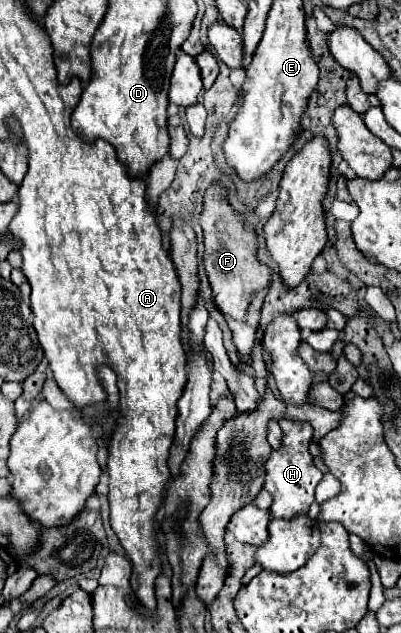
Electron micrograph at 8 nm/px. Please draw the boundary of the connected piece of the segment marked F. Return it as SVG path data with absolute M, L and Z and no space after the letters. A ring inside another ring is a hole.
M211 185L205 193L205 205L201 213L201 227L205 235L205 255L203 265L213 289L213 301L225 315L229 329L233 331L233 343L241 355L249 355L255 339L257 327L257 311L259 307L251 309L255 297L263 297L269 287L271 269L259 265L255 259L255 231L245 227L241 217L229 207L225 201L225 191L219 185Z

